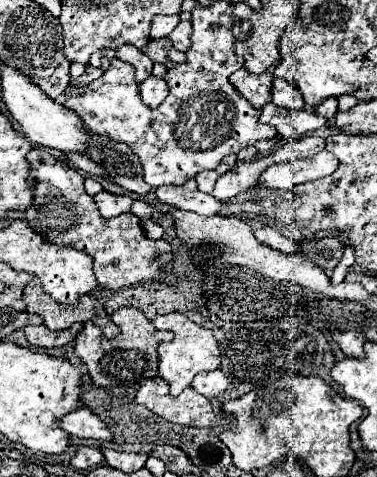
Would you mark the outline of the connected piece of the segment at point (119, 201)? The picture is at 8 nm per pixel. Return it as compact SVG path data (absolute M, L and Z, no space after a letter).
M99 192L93 196L97 208L99 208L99 214L101 218L115 218L119 214L125 214L131 210L131 196L115 196L115 194L109 194L109 192Z

